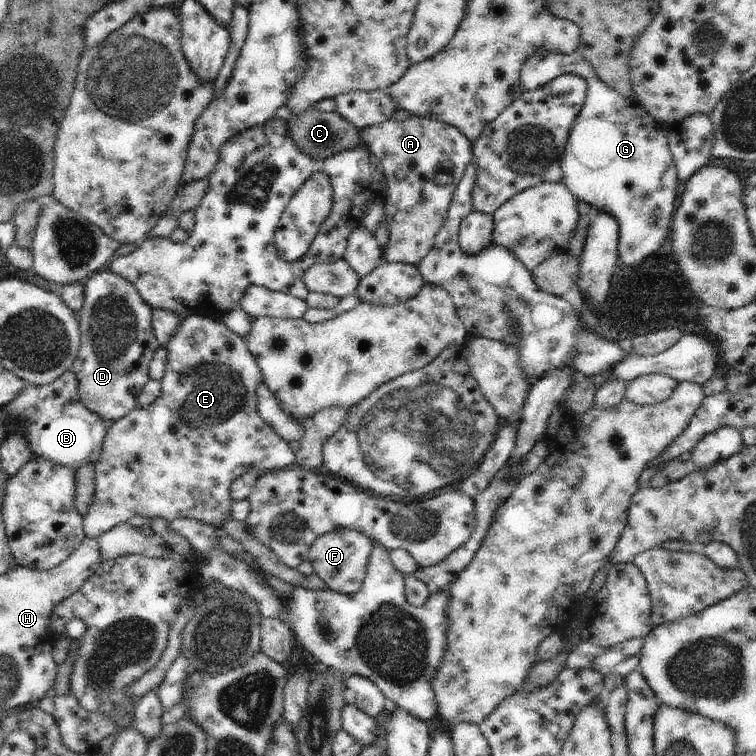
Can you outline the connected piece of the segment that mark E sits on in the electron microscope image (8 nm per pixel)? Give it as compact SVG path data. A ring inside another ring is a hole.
M194 314L188 315L177 328L177 333L169 340L167 348L166 372L161 383L161 391L157 399L147 407L136 406L125 417L113 422L105 434L103 449L100 458L95 464L95 493L93 501L88 507L87 513L83 516L83 529L86 537L100 538L105 532L120 523L131 520L132 517L141 516L147 519L160 517L169 523L181 518L196 519L206 524L212 525L220 530L225 521L231 520L231 508L235 500L231 495L231 484L239 476L248 471L267 472L279 470L284 466L292 465L295 462L295 452L290 449L286 442L278 433L260 418L257 409L257 390L263 382L263 372L256 362L254 355L248 350L247 342L240 335L232 332L222 320L214 315Z

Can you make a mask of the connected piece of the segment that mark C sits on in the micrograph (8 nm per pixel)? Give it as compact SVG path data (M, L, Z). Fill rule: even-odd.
M309 109L300 115L294 115L286 124L289 135L295 140L298 148L318 160L327 159L343 150L364 146L356 126L337 112L324 113Z

